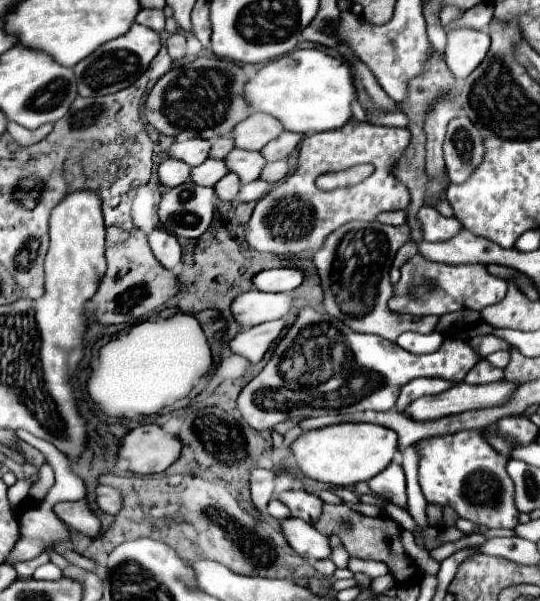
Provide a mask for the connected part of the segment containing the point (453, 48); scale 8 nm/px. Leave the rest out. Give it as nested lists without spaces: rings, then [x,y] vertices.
[[[452,28],[448,30],[446,64],[456,78],[464,80],[486,56],[490,48],[490,36],[474,28]]]

